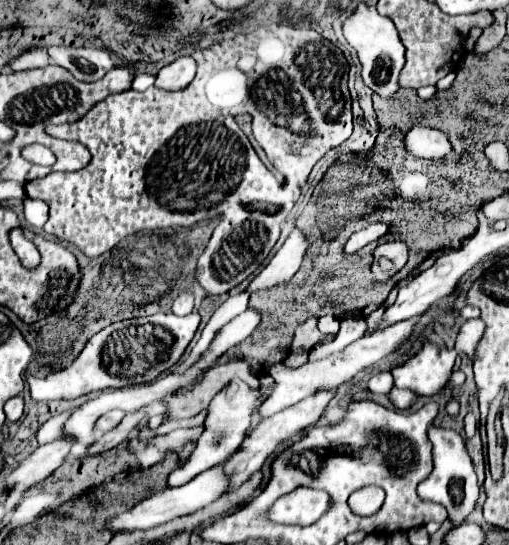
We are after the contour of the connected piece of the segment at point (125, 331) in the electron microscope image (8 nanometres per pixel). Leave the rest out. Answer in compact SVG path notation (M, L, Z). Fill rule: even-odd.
M158 312L146 318L120 320L108 328L94 334L76 360L62 370L52 370L44 380L35 382L35 378L26 371L25 381L30 386L30 396L36 402L48 400L72 400L82 394L90 394L104 388L124 388L130 384L144 384L158 378L162 372L170 370L186 346L194 338L194 332L200 324L198 312L188 316L176 316L172 312Z

